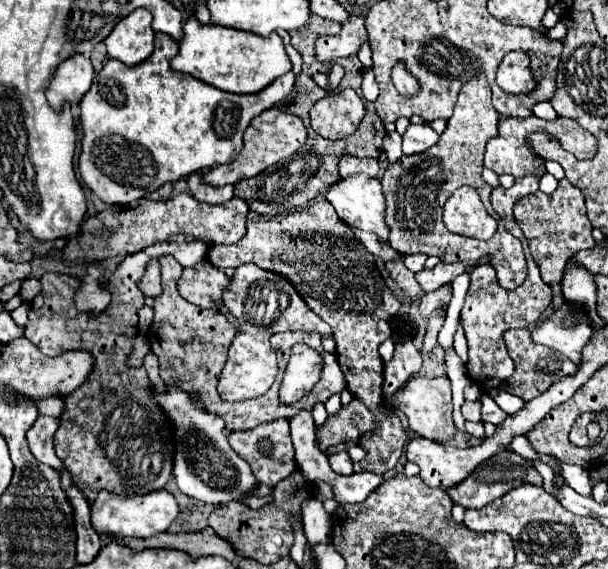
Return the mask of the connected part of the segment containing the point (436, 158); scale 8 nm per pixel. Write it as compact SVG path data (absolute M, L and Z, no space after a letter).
M479 74L467 84L463 84L455 112L449 118L449 124L441 134L439 142L421 154L401 156L393 166L385 170L381 184L383 184L383 194L387 198L385 220L387 226L391 228L389 244L397 252L401 254L423 252L427 256L439 256L441 262L475 262L483 254L489 254L493 256L493 268L497 270L499 284L509 290L521 286L527 276L527 260L521 242L515 236L511 236L507 230L503 230L501 224L493 238L477 240L477 238L467 238L449 232L441 220L443 204L459 186L465 184L473 186L479 192L491 216L495 220L499 218L491 206L493 188L481 176L485 144L489 138L495 136L499 120L501 116L495 112L491 104L491 88L485 80L485 74Z

